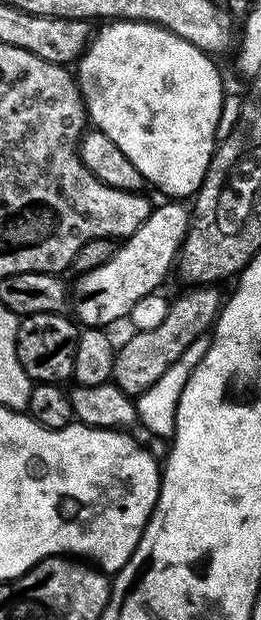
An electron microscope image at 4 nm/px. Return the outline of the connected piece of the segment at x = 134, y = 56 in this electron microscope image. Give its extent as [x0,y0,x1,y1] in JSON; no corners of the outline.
[78,18,224,198]

